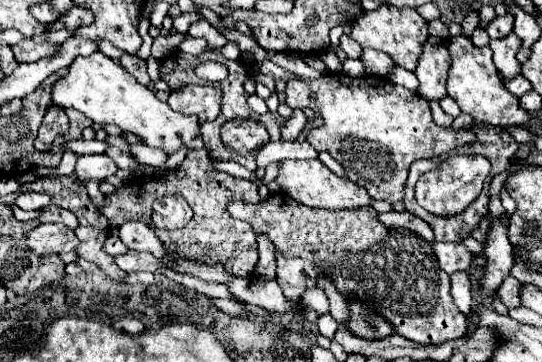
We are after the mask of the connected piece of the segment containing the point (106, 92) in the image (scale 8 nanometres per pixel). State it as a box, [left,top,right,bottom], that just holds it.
[53,51,206,155]

